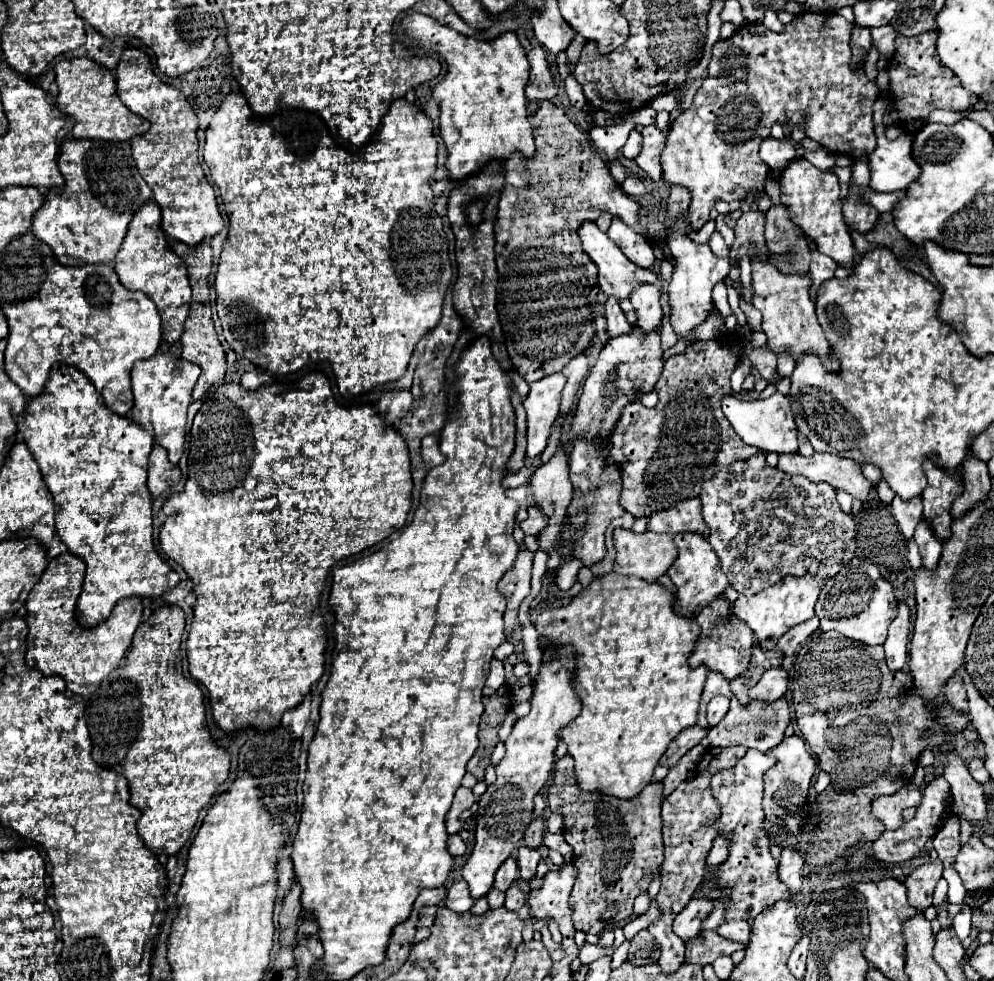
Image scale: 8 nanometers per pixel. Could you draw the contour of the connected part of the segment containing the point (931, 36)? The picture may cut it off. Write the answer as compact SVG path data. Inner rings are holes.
M928 30L924 34L904 38L896 36L896 54L888 62L890 74L890 94L894 96L894 108L898 110L898 124L906 130L918 130L928 122L932 110L952 110L960 112L978 102L978 98L964 90L960 82L956 82L956 74L946 68L936 54L936 34Z

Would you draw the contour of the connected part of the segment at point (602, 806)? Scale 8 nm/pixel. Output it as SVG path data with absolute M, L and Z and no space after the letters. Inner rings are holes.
M564 756L554 764L554 778L546 790L546 800L550 812L558 812L564 818L564 838L574 850L572 864L578 870L576 884L570 894L570 906L574 910L572 922L576 930L586 934L600 934L612 922L624 922L634 916L634 898L648 890L650 882L658 876L660 864L664 860L664 846L662 846L662 820L660 820L660 806L662 806L662 782L648 784L636 800L624 802L620 798L608 798L604 794L584 794L578 790L572 770L572 758ZM614 904L618 912L606 918L606 908Z

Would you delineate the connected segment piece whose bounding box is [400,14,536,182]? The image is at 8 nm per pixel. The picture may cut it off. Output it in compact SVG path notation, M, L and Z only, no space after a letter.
M422 14L404 18L400 26L424 50L438 52L446 62L448 72L434 88L432 98L440 102L440 136L446 144L446 170L452 182L462 182L478 174L490 162L500 160L504 164L514 152L524 158L534 156L536 146L526 116L524 96L530 64L516 34L508 32L492 42L480 42Z

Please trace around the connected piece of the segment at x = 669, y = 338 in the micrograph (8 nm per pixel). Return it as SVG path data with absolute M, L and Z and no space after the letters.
M662 302L662 310L664 310L664 322L662 322L662 330L660 330L660 336L662 336L662 350L668 350L668 348L672 348L672 346L678 342L678 338L676 338L676 332L672 330L672 326L670 326L666 302Z

